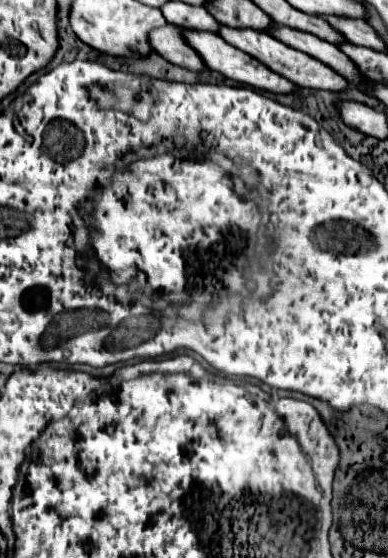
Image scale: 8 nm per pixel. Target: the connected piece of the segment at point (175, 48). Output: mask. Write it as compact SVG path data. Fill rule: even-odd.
M164 25L160 29L152 29L148 41L158 55L162 55L164 59L168 59L174 65L180 65L180 67L186 67L192 71L200 71L204 67L200 55L184 43L184 39L180 37L180 33L174 25Z

